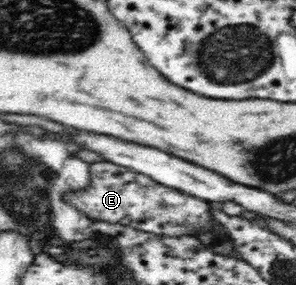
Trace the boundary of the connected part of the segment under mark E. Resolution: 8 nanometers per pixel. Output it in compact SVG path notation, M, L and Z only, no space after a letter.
M111 162L89 164L91 184L79 192L67 192L63 199L85 213L87 217L97 221L121 223L143 232L155 235L197 235L201 230L212 231L213 216L209 214L209 204L201 198L193 198L181 194L179 190L171 190L167 186L153 182L145 174L137 174L125 166L117 166Z

